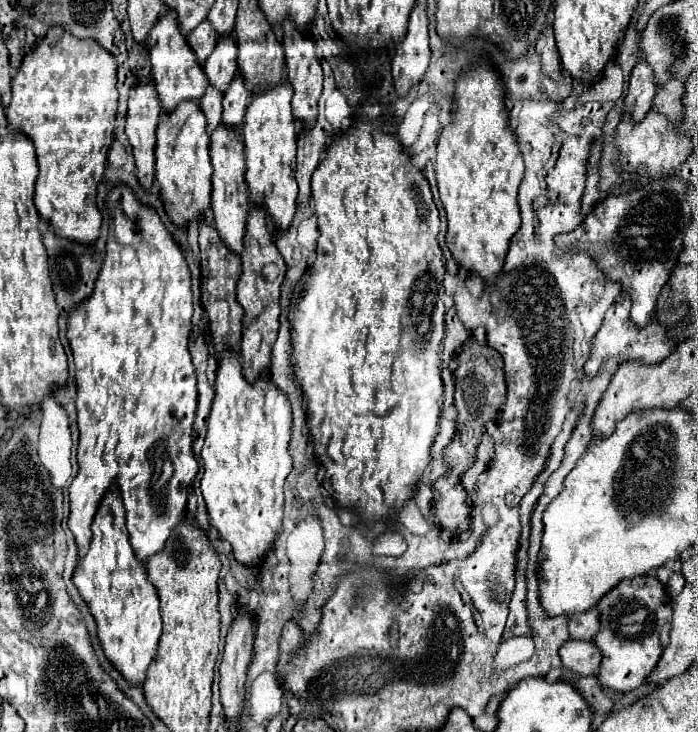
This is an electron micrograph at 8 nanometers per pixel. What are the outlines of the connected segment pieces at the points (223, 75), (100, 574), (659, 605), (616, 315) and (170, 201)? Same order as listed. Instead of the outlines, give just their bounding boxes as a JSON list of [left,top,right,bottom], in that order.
[[204,34,238,90],[72,486,162,684],[594,574,672,692],[586,296,676,378],[156,100,210,226]]

